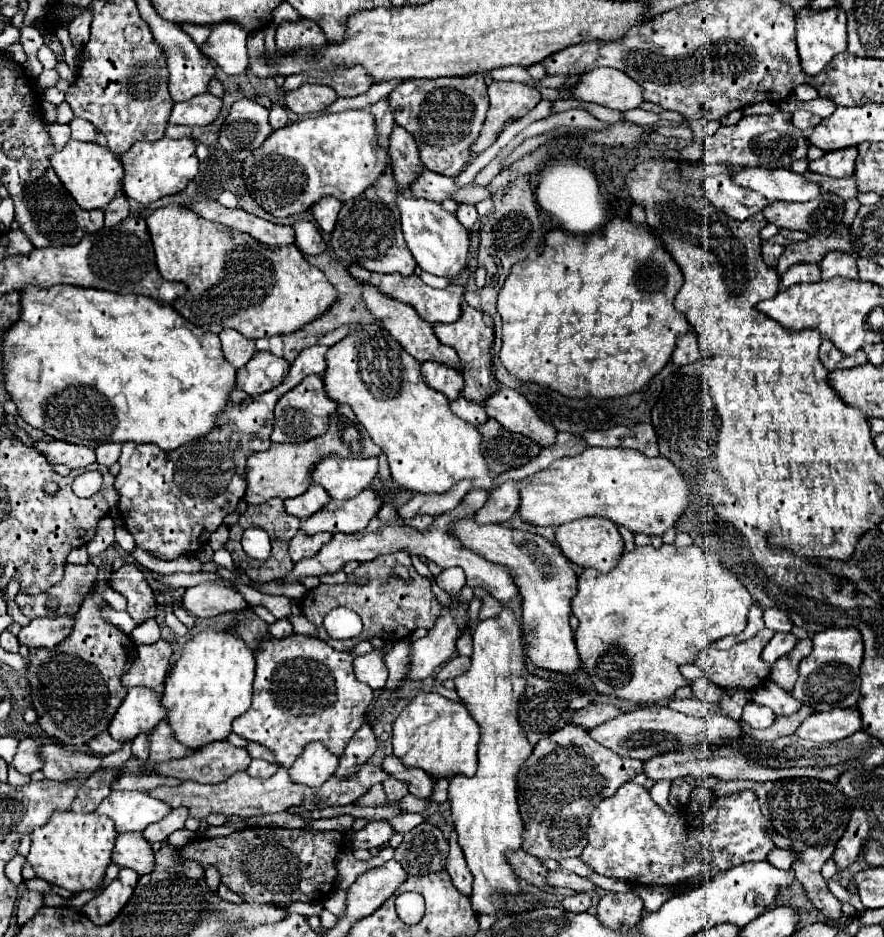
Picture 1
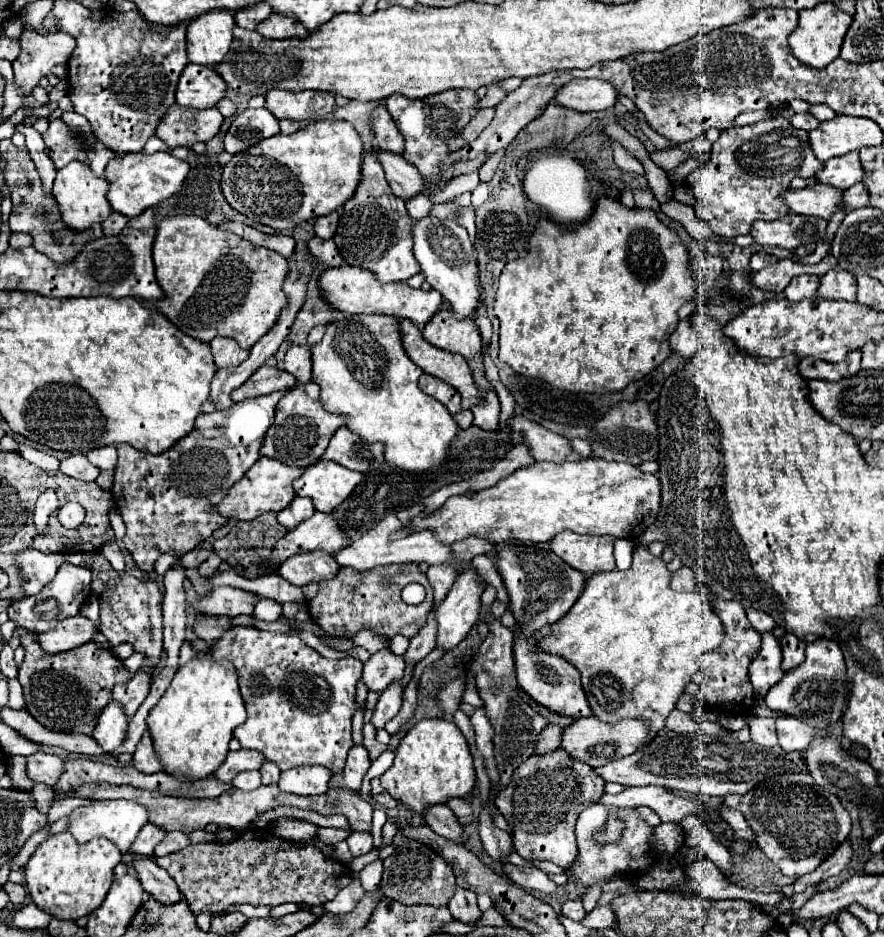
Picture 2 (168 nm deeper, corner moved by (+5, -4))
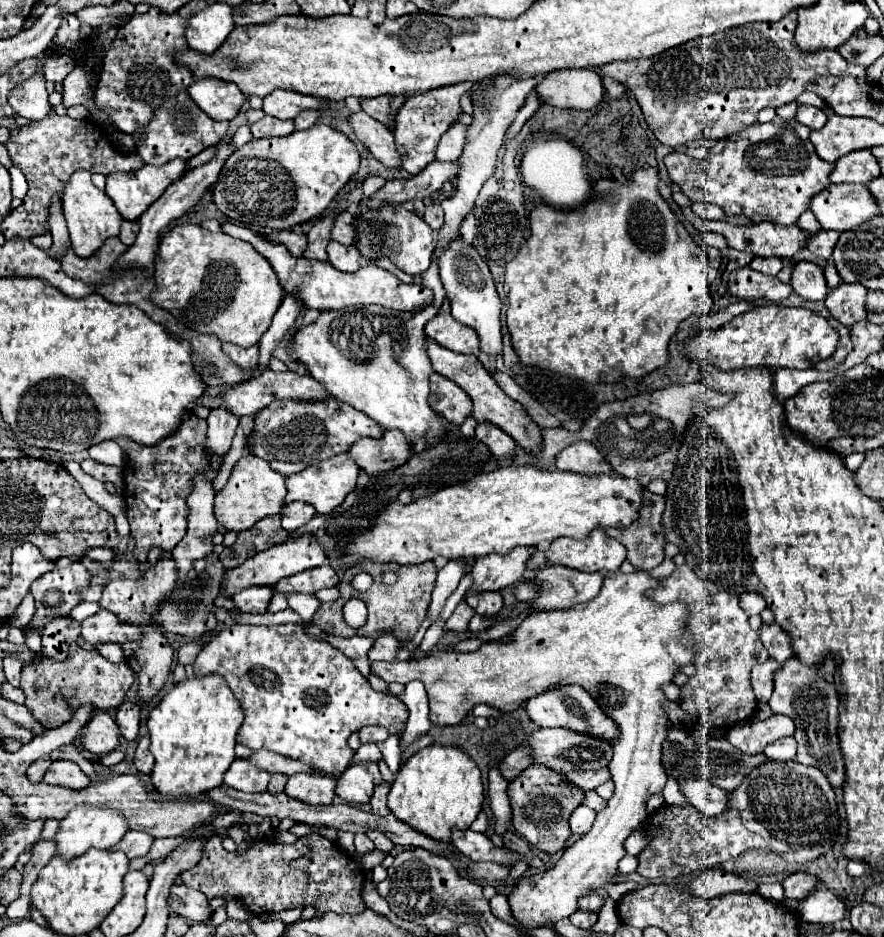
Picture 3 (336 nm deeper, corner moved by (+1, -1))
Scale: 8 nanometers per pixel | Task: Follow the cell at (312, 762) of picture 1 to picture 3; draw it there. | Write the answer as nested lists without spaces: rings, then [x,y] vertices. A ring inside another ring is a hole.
[[[292,774],[286,782],[286,794],[308,804],[330,804],[336,780],[328,774]]]

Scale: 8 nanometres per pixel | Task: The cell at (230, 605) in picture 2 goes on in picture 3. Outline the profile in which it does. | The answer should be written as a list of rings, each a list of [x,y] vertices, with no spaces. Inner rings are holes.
[[[250,586],[246,590],[240,590],[232,596],[232,602],[240,612],[252,612],[252,614],[264,614],[266,606],[272,598],[272,590],[268,586]]]

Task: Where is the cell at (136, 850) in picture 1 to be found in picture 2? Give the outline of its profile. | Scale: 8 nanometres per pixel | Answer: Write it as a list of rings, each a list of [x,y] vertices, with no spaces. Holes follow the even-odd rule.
[[[134,857],[132,865],[134,865],[134,871],[138,873],[138,879],[144,891],[150,897],[154,897],[160,905],[174,905],[176,901],[184,899],[176,881],[162,867],[158,867],[152,859]]]

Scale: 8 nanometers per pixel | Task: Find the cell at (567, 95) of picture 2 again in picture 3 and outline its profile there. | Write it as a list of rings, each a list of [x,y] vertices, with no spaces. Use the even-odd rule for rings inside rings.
[[[556,70],[538,86],[544,104],[570,110],[592,110],[604,98],[602,78],[594,70]]]

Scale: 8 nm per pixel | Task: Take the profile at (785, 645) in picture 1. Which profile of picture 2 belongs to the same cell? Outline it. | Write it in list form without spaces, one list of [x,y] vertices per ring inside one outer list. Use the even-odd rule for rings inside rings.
[[[764,633],[760,653],[750,663],[750,669],[748,669],[748,677],[752,681],[756,695],[764,697],[768,689],[774,687],[782,679],[784,671],[780,667],[780,659],[782,659],[780,641],[772,633]]]

